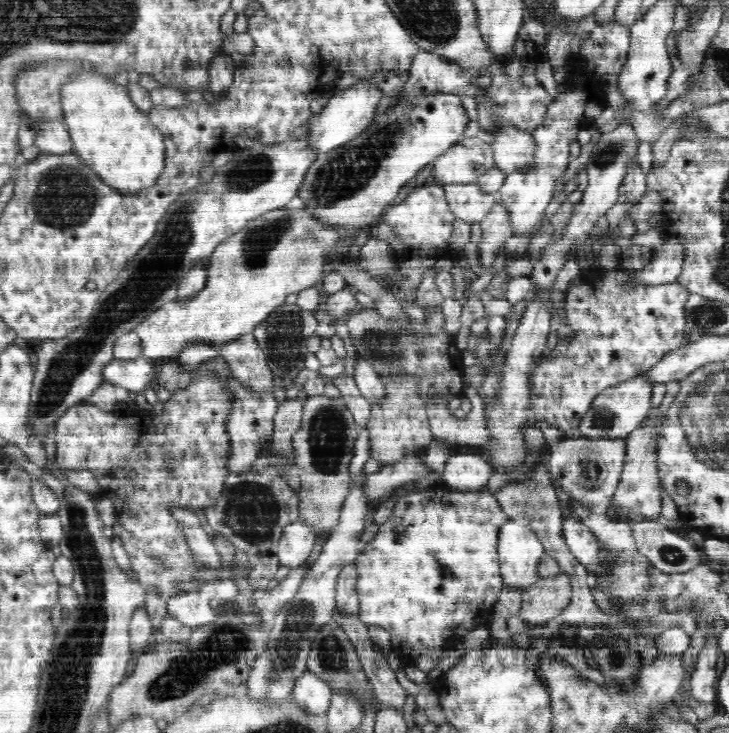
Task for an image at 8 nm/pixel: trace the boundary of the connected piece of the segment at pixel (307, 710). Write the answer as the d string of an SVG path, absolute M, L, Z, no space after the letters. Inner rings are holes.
M304 672L296 680L291 697L303 714L322 716L326 714L333 696L332 688L312 672Z

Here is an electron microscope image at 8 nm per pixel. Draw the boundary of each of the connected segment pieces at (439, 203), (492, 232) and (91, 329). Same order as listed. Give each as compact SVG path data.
M429 180L418 192L410 194L402 204L390 205L380 220L390 224L398 234L406 248L428 246L444 246L452 238L456 217L448 205L444 188Z
M499 200L499 202L496 202L496 206L486 214L484 220L480 223L482 242L478 244L478 248L483 270L492 270L492 264L496 259L498 248L512 235L507 214Z
M258 140L248 142L243 150L236 150L234 160L221 168L214 168L214 176L210 180L198 180L195 188L176 198L167 212L160 218L155 234L135 254L127 268L118 276L112 286L105 288L90 318L66 337L56 340L46 340L36 350L36 367L33 387L31 390L31 406L28 410L28 428L32 436L44 436L52 426L56 426L70 406L77 407L86 396L92 395L94 390L102 384L102 368L106 368L113 357L116 340L135 330L150 313L160 305L176 299L177 288L182 278L199 263L209 267L212 252L220 242L230 238L232 234L240 232L250 220L258 215L288 206L297 198L300 184L306 177L307 170L318 159L319 154L310 151L305 142L287 141L274 145L260 145Z

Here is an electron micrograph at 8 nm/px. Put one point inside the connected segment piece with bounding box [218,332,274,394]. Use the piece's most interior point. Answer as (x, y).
(247, 360)

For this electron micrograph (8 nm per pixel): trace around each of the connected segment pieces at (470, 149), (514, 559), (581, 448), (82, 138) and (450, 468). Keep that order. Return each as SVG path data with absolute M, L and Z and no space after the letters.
M482 135L475 138L462 138L452 148L448 148L441 156L434 160L434 171L432 178L442 180L443 184L470 184L477 182L480 176L483 176L489 169L494 168L494 152L491 144L486 142Z
M508 519L500 530L497 543L499 569L503 583L512 587L518 587L524 592L525 588L528 588L528 586L540 579L538 565L545 554L545 550L538 535L530 526L527 527L515 519Z
M579 436L561 440L550 448L548 467L553 480L558 482L570 499L580 500L590 512L607 515L607 506L619 484L626 456L624 439L589 439Z
M91 68L82 74L74 75L70 82L62 86L61 96L63 121L73 140L73 153L79 155L106 184L116 191L123 192L123 195L137 195L138 192L154 187L165 168L165 141L159 130L150 122L149 115L140 111L132 102L126 87L115 84L113 76L98 74Z
M460 452L447 458L441 482L454 490L484 490L492 478L492 465L478 454Z

